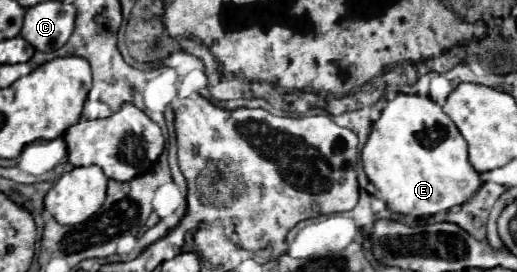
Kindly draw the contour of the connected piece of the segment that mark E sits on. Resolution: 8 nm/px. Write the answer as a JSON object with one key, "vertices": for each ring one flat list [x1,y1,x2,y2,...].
{"vertices":[[397,94,393,100,389,100,381,112,381,118,373,124,369,140,361,152,361,160,369,182,375,186,375,196,385,200,395,212,417,218,433,216,465,204,481,186,479,172,475,172,467,158,467,142,443,108,427,96]]}

